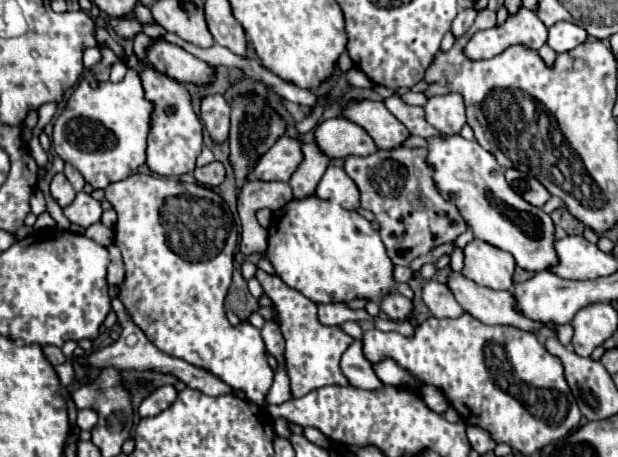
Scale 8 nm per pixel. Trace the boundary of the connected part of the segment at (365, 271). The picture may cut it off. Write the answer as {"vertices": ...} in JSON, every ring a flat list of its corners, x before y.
{"vertices":[[315,195,305,199,293,199,285,207,273,213,269,225,267,259,273,263,275,273,285,285,297,289,313,303,345,303,351,299,381,301,395,289,393,261,389,259,379,233,357,211,345,211,333,199,319,199]]}

